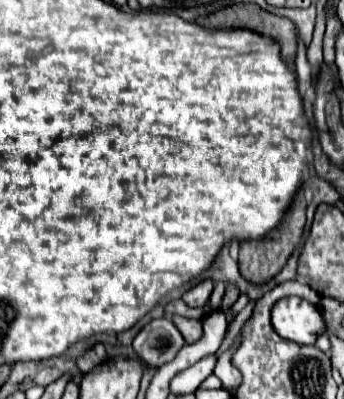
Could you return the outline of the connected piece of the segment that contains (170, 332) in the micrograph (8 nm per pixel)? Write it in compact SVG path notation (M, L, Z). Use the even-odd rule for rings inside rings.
M167 318L151 320L133 340L135 354L153 368L161 368L163 364L171 362L183 346L185 338Z

